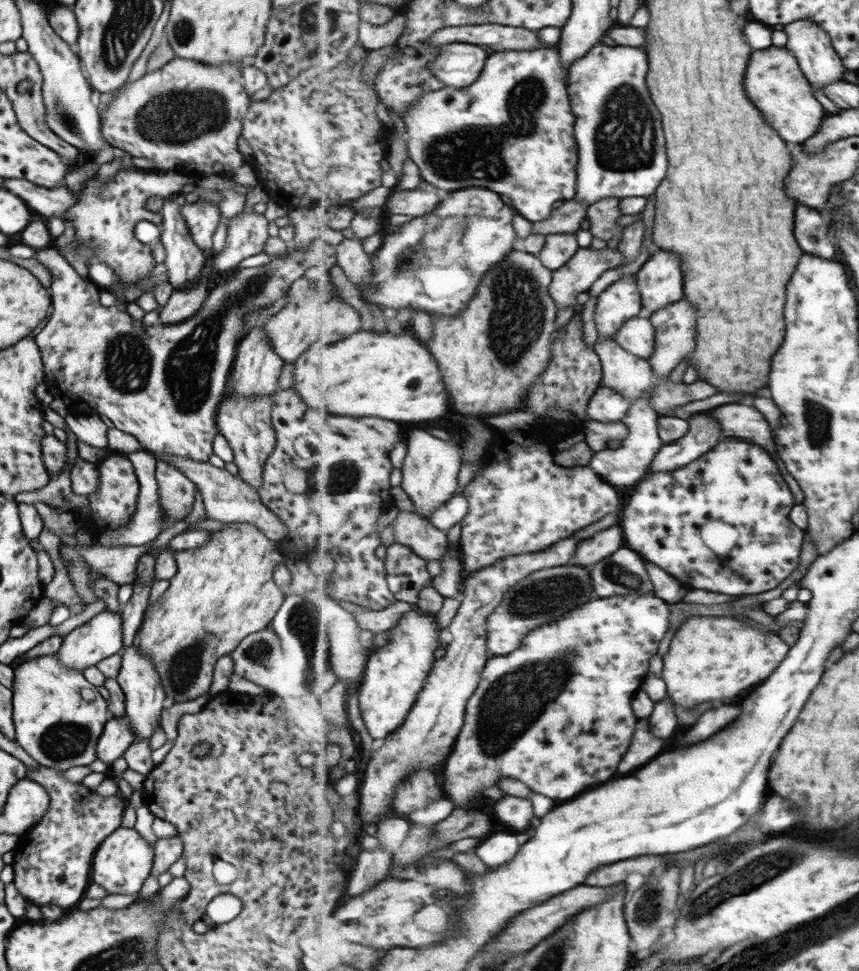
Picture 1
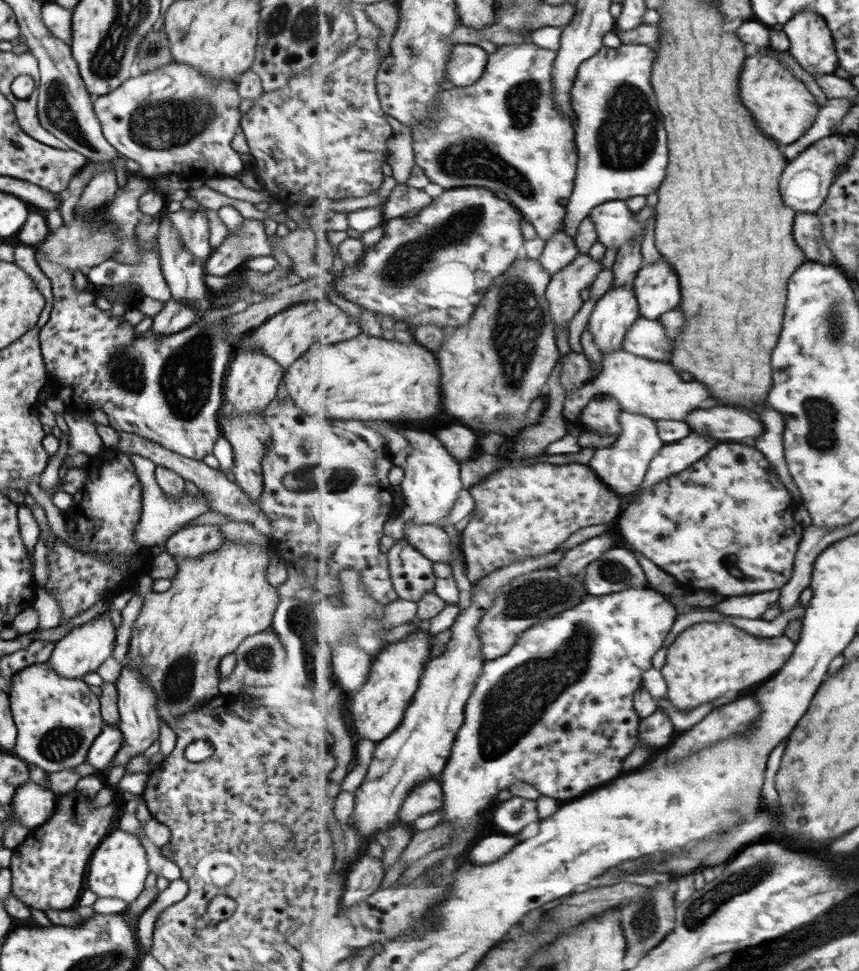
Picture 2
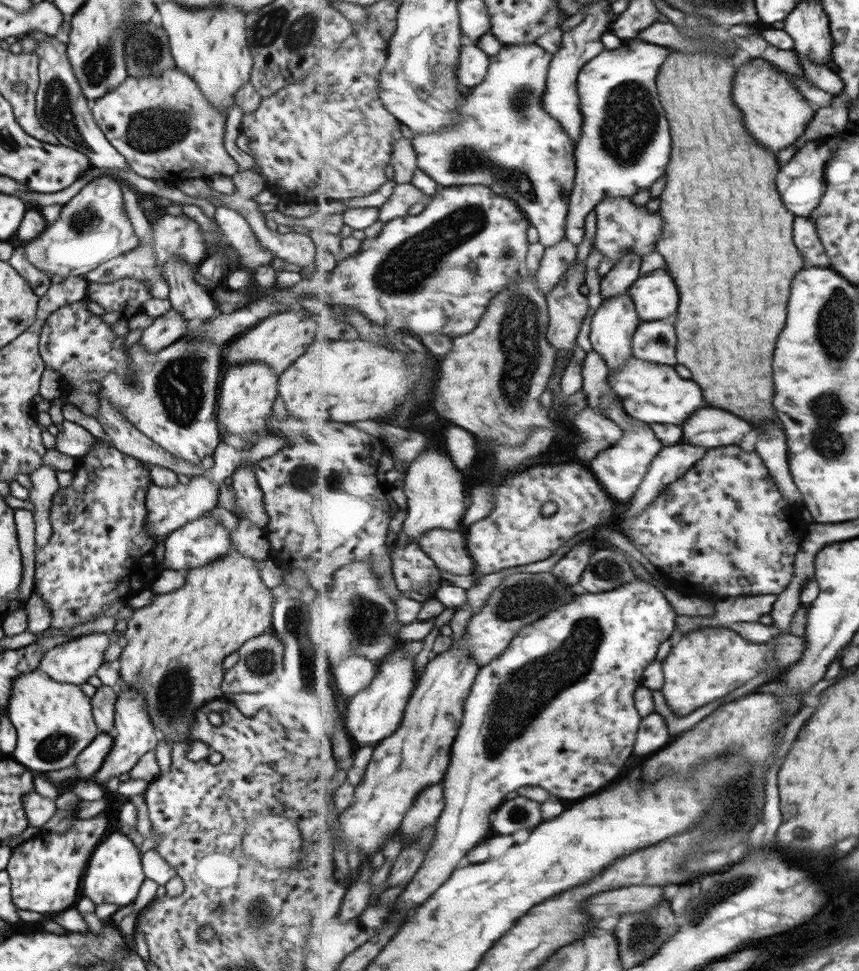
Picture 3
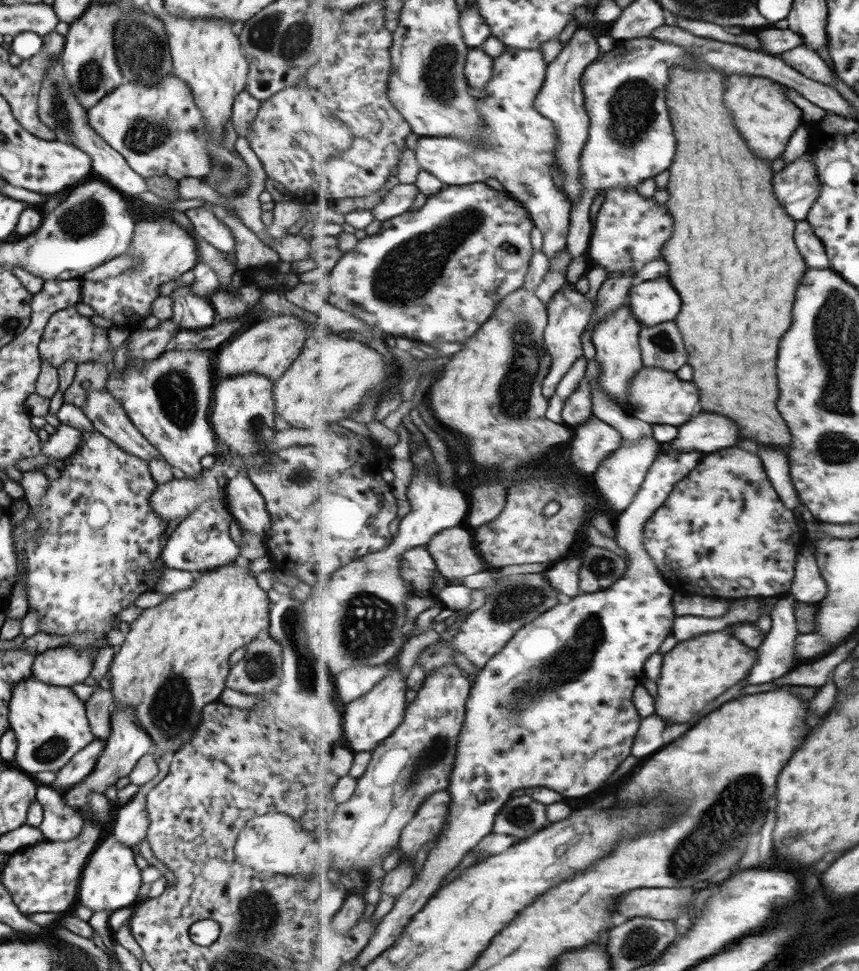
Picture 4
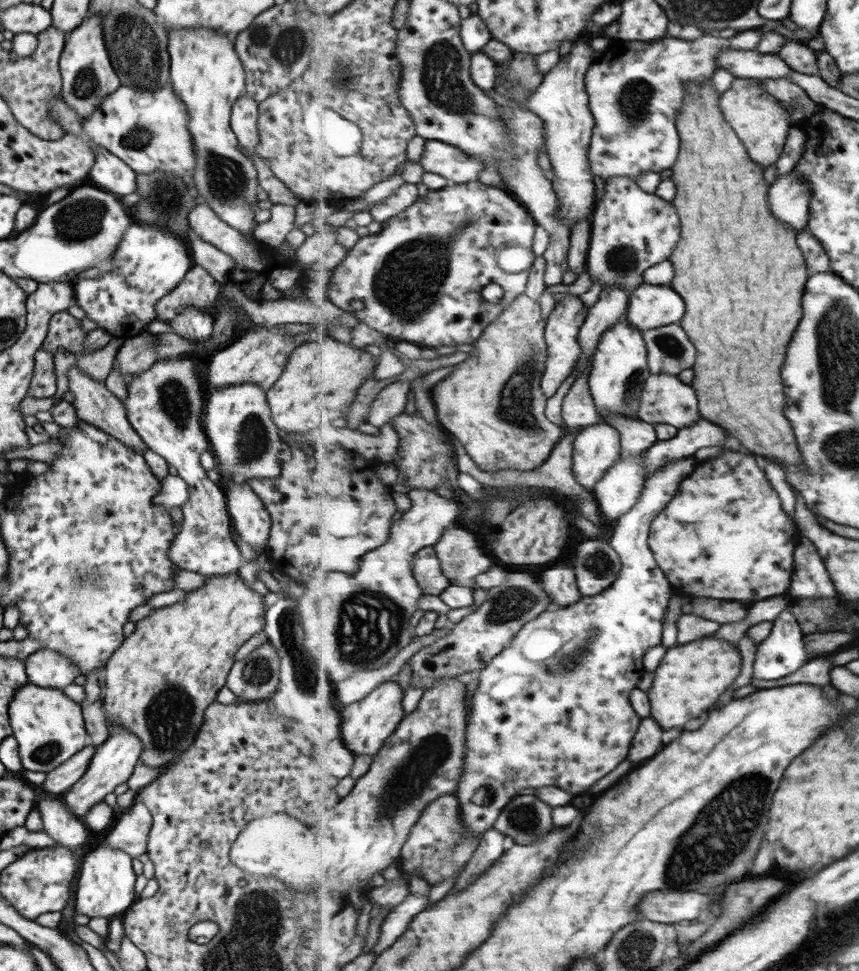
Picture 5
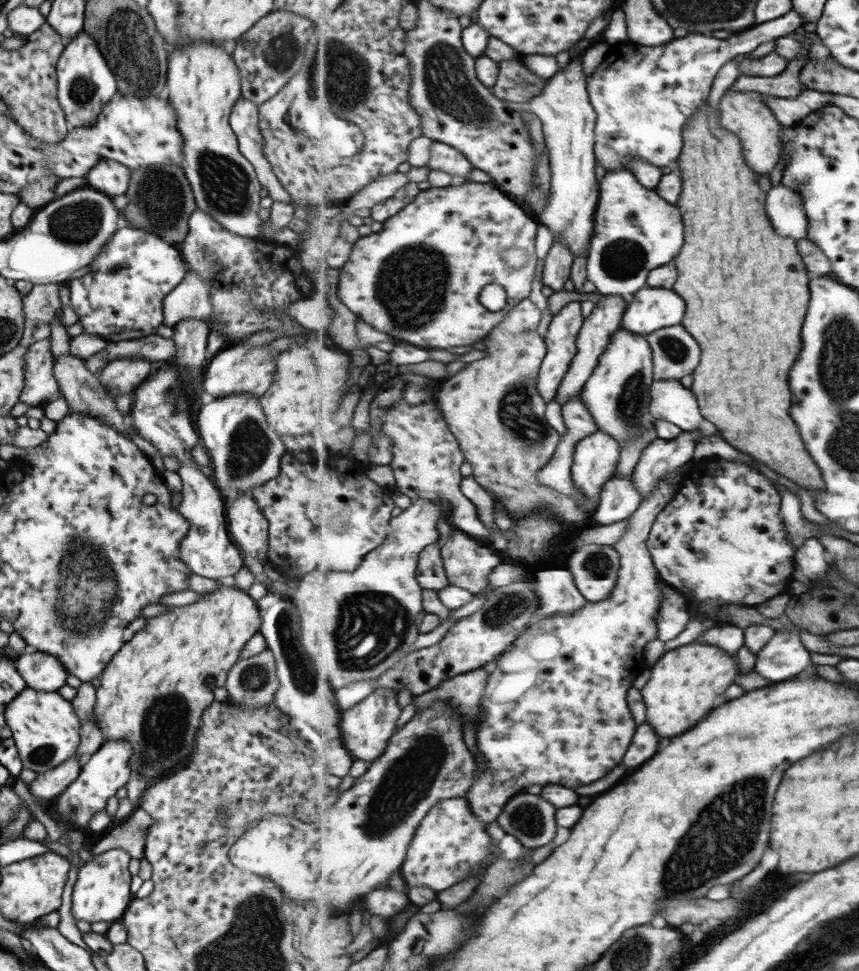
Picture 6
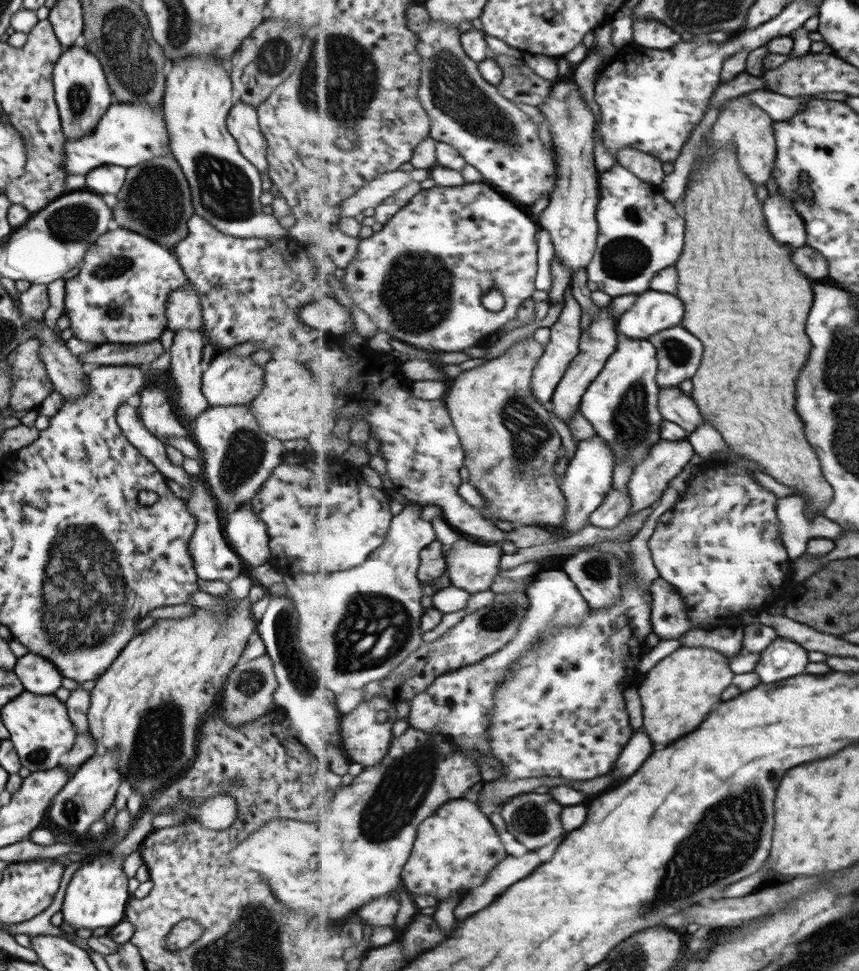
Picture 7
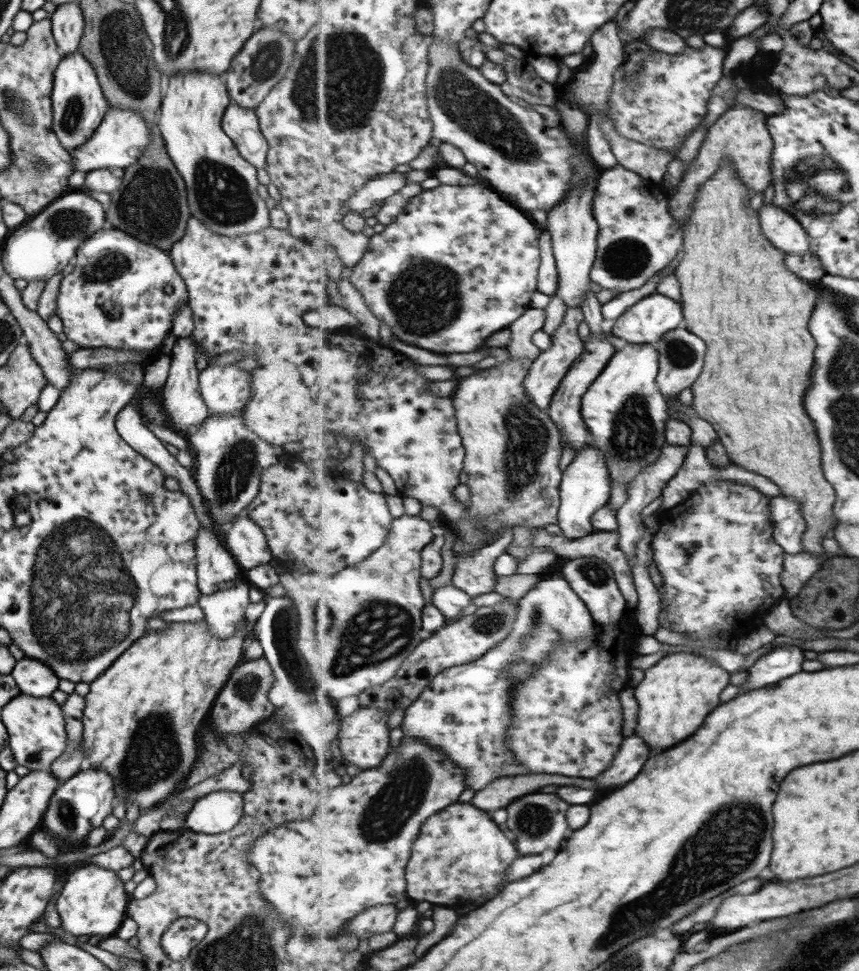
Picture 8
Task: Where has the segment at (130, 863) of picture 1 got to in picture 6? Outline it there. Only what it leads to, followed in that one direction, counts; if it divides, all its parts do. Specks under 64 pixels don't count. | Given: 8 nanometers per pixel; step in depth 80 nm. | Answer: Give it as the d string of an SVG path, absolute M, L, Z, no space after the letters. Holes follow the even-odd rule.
M80 848L78 856L83 860L83 865L78 868L72 888L71 914L74 920L85 920L89 924L99 921L109 924L119 922L133 898L133 894L129 893L130 875L127 871L130 856L120 848L112 848L97 855L91 855Z

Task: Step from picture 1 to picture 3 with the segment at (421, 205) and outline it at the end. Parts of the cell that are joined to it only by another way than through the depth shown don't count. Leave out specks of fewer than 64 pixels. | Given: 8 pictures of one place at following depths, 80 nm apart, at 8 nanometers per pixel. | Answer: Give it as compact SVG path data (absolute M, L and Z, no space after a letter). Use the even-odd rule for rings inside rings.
M412 182L407 184L397 183L389 201L380 206L380 220L386 223L394 218L405 216L411 210L411 206L419 204L424 198L425 194Z

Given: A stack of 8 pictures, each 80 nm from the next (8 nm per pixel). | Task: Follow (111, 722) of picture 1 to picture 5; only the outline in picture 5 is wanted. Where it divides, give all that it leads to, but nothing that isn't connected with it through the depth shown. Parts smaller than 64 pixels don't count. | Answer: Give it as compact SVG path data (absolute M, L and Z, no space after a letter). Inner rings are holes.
M84 746L65 762L46 773L43 783L34 787L35 790L45 791L60 797L62 793L69 790L69 787L81 778L81 775L87 770L89 761L95 751L95 747Z

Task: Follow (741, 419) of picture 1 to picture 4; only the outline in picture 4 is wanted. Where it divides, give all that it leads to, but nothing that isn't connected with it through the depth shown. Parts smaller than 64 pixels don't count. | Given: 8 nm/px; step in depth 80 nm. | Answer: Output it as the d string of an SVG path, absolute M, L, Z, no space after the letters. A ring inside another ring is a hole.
M701 412L693 420L679 427L679 436L673 442L661 443L660 454L666 450L679 452L701 451L712 453L731 447L739 440L739 426L727 416Z

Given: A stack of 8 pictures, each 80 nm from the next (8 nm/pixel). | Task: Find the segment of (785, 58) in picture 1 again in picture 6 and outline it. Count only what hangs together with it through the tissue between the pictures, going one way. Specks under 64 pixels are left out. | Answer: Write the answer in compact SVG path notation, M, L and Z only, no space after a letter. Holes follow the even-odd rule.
M727 92L720 102L721 128L740 137L747 162L757 174L768 174L781 160L784 150L784 125L777 120L772 108L767 106L759 92Z

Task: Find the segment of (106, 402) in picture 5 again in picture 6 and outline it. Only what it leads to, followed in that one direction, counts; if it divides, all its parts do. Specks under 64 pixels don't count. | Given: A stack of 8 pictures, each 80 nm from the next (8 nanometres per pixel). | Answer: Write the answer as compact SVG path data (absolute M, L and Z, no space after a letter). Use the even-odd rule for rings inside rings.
M71 354L61 355L57 359L53 356L52 358L55 359L54 362L52 359L53 376L58 384L59 395L66 400L70 410L79 412L80 414L86 414L87 416L95 416L97 420L103 420L113 430L127 436L125 434L126 426L124 425L122 412L119 412L114 400L106 393L97 376L86 369L84 361L71 356Z

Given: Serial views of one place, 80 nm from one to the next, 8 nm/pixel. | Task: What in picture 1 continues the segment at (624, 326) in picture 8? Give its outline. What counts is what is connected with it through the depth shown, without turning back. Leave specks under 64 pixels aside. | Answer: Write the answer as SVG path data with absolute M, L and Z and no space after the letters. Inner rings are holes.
M660 248L635 276L646 315L679 302L685 296L681 256L675 252Z

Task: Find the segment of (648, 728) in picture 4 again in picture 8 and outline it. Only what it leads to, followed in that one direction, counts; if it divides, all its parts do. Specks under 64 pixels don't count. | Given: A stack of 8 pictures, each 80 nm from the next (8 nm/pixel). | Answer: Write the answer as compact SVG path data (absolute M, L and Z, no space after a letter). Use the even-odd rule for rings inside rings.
M637 734L624 740L621 752L617 754L617 760L613 759L613 764L607 772L603 772L597 782L603 788L621 788L627 782L631 782L645 766L645 762L651 756L651 750L643 738Z

